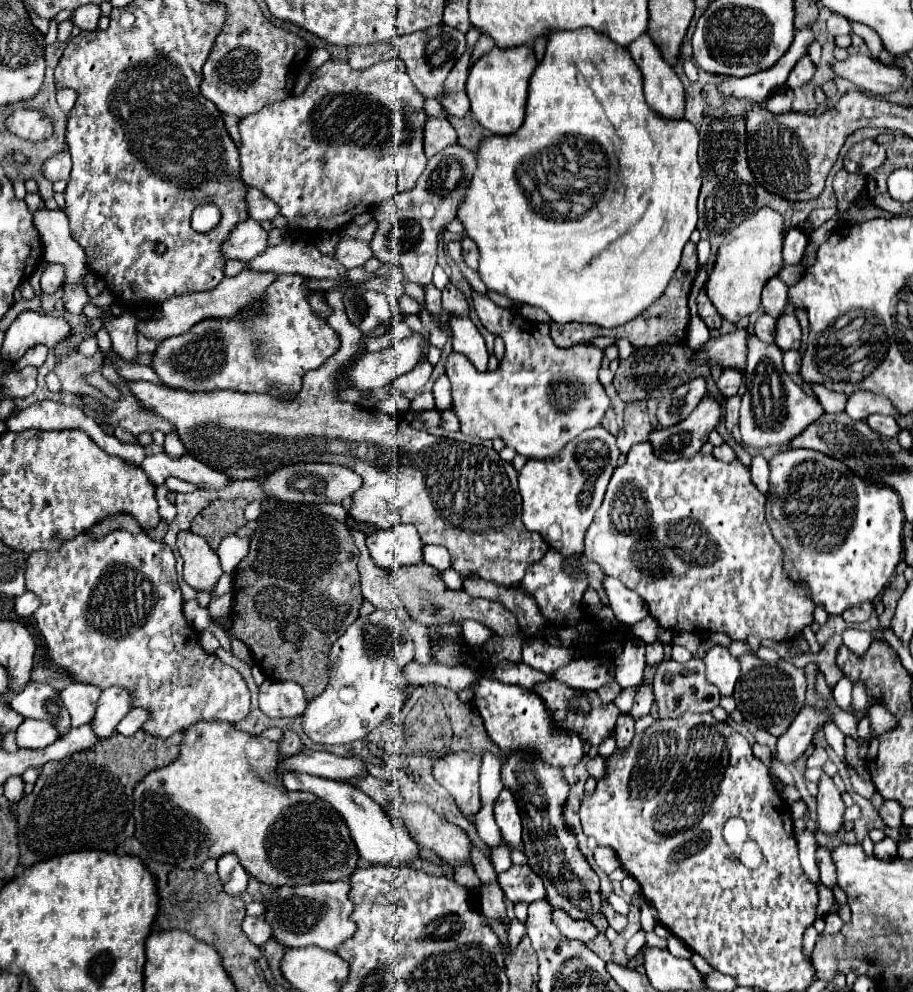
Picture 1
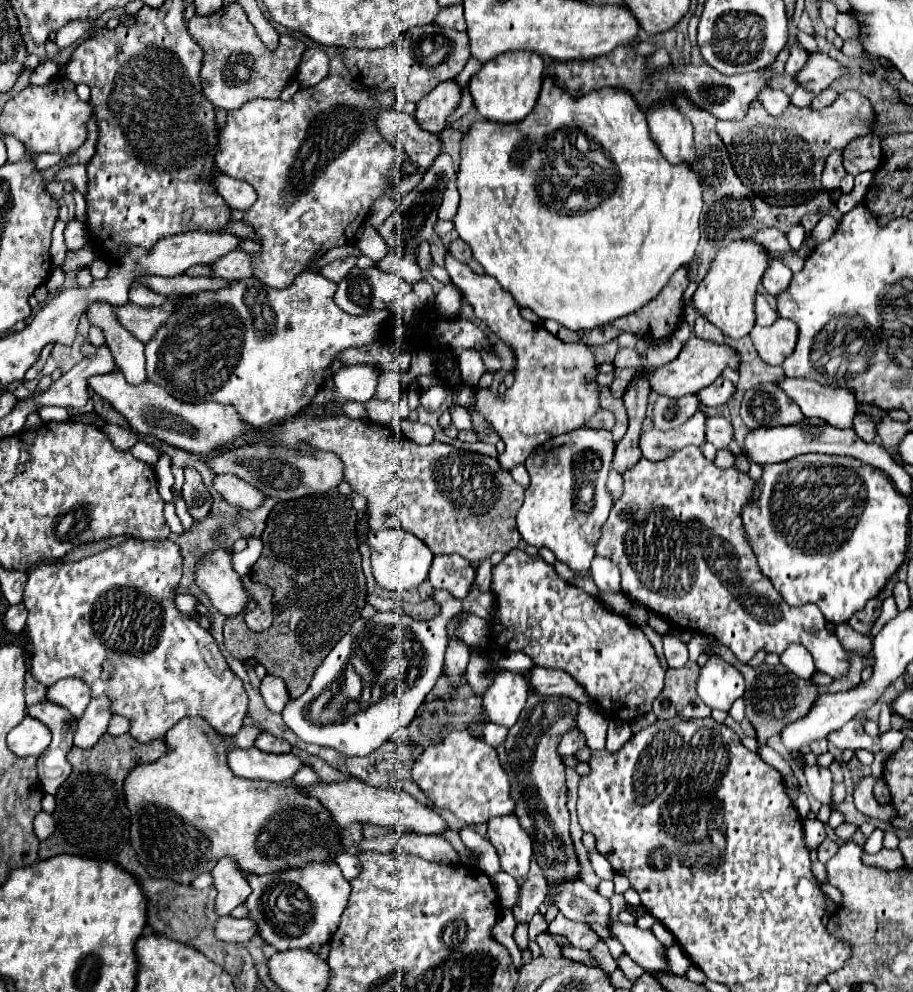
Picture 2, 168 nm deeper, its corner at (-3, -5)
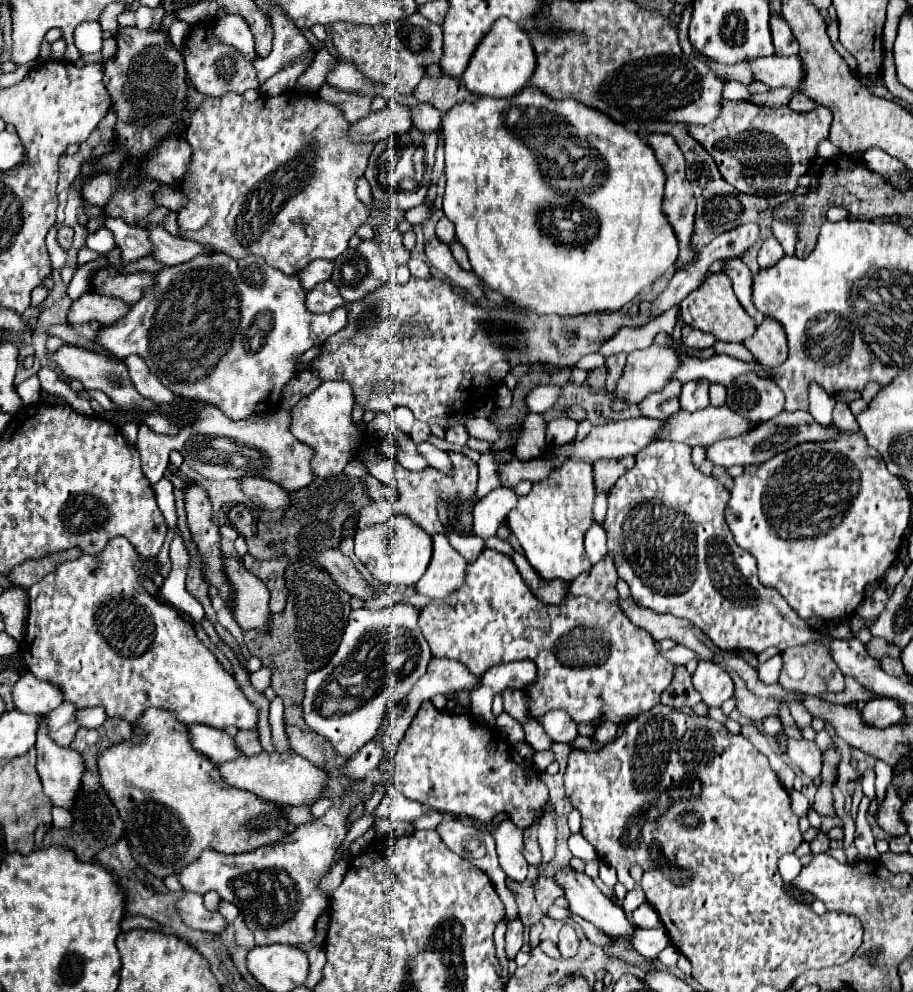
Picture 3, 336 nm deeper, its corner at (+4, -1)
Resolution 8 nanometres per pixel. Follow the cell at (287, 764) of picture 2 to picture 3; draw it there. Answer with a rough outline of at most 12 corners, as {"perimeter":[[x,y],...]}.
{"perimeter":[[196,723],[192,747],[212,763],[240,757],[226,731]]}

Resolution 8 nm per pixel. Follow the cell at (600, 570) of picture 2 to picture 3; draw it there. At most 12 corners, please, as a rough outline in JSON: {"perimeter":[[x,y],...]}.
{"perimeter":[[598,523],[586,531],[584,547],[592,563],[606,555],[606,533]]}

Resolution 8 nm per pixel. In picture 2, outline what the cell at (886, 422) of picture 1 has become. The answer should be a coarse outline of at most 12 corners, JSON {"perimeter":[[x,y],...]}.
{"perimeter":[[865,413],[855,417],[853,429],[863,441],[875,441],[877,421]]}

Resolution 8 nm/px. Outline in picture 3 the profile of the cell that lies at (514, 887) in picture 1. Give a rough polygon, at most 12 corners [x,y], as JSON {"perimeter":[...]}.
{"perimeter":[[520,919],[508,923],[506,955],[514,959],[522,947]]}

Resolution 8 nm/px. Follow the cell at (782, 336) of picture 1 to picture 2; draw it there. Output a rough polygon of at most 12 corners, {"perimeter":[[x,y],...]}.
{"perimeter":[[779,317],[749,335],[765,363],[781,365],[799,327]]}

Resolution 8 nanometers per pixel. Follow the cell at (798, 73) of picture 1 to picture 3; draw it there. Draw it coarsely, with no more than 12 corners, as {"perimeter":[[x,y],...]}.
{"perimeter":[[772,13],[770,31],[776,55],[796,55],[798,43],[782,19]]}

